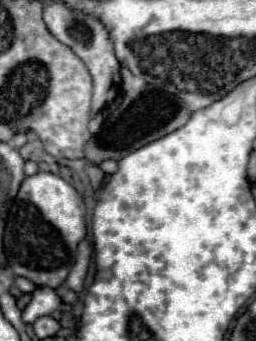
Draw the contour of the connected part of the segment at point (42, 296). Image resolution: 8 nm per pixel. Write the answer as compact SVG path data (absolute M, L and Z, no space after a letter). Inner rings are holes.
M36 288L32 294L32 302L24 308L22 318L26 324L32 324L36 318L54 312L60 306L60 302L62 300L56 296L52 288Z

